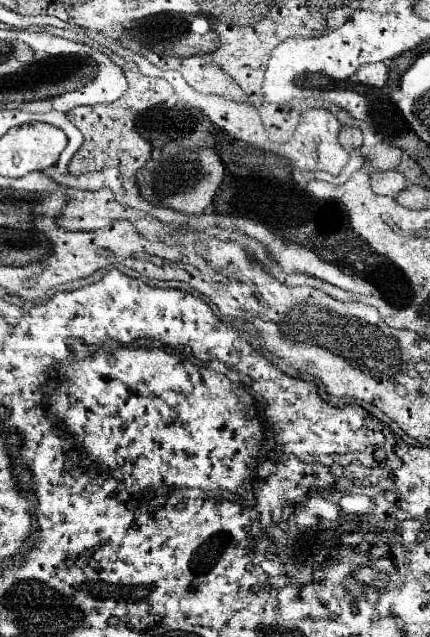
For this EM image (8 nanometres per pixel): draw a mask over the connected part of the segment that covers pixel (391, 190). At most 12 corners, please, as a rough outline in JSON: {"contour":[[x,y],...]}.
{"contour":[[396,172],[370,174],[374,194],[398,196],[408,180]]}

